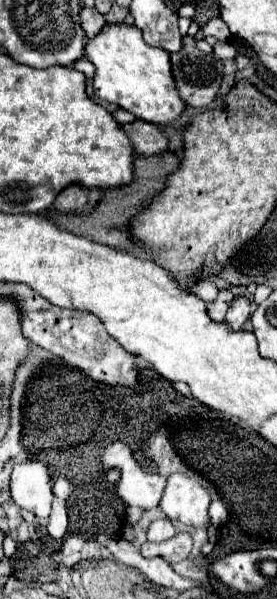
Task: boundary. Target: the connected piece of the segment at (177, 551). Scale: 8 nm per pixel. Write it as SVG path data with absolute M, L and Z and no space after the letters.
M177 534L167 542L161 544L153 544L153 542L145 542L141 546L141 556L145 558L153 558L159 556L169 564L175 564L179 560L185 560L190 555L193 547L193 540L189 534Z

